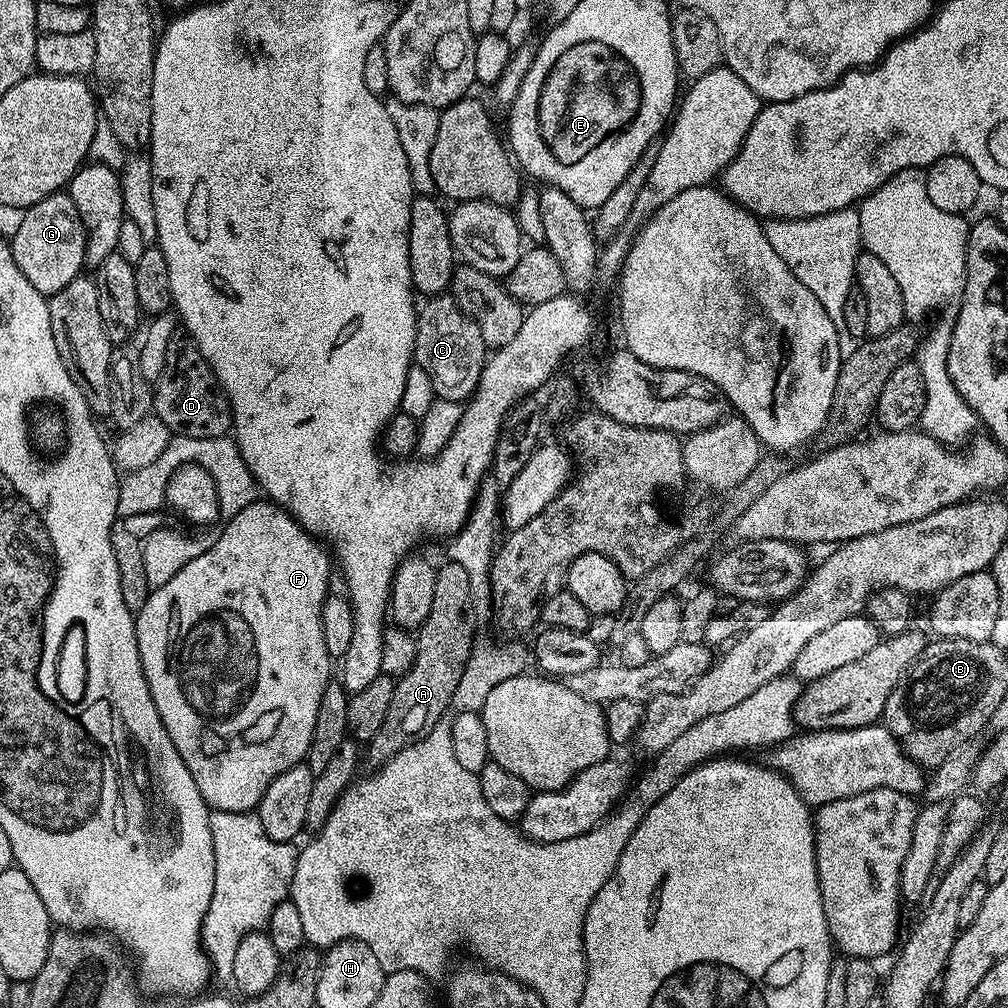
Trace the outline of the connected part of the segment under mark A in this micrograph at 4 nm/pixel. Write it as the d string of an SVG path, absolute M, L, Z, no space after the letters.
M451 562L441 563L436 570L434 603L430 605L430 614L415 633L416 664L395 681L390 710L386 710L386 722L382 722L378 734L367 741L366 764L369 764L369 769L382 767L386 760L394 758L394 754L421 736L428 735L434 726L441 723L440 715L447 710L460 680L462 684L465 679L474 651L472 635L476 632L476 623L478 617L472 604L472 587L466 570Z

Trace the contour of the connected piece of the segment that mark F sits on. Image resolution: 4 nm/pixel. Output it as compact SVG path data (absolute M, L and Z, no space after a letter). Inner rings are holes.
M257 502L249 508L243 508L238 514L234 514L232 521L224 528L220 529L220 536L213 542L207 550L202 554L198 554L198 558L194 558L191 564L182 566L182 570L178 570L178 574L174 574L174 578L170 578L170 582L166 582L161 588L153 588L152 593L146 598L146 602L142 606L140 612L135 613L136 621L136 641L138 642L138 654L142 662L142 670L146 682L150 686L150 698L154 698L154 706L158 710L158 718L162 722L162 726L166 726L166 734L170 734L170 742L174 742L174 746L178 750L178 754L182 758L182 762L186 762L186 770L190 770L190 774L194 778L194 782L198 786L202 798L208 803L209 809L218 812L250 812L259 804L262 794L266 794L266 786L270 786L270 782L274 782L274 778L278 778L278 774L282 774L282 770L290 770L298 763L301 763L308 755L308 747L310 746L310 738L314 734L314 722L318 718L318 702L322 702L322 690L326 690L328 681L333 679L332 664L333 657L329 656L326 650L326 642L322 638L322 606L324 605L324 597L329 595L328 575L331 574L332 568L334 572L334 564L330 559L330 552L327 547L323 548L321 541L315 536L311 536L301 524L299 524L290 513L284 511L278 504L271 502Z

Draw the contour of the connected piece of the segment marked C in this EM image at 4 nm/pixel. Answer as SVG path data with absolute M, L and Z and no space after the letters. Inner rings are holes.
M450 294L429 296L416 313L414 338L415 367L426 370L437 397L441 400L464 402L480 387L480 375L486 359L486 345L482 330L458 306Z

